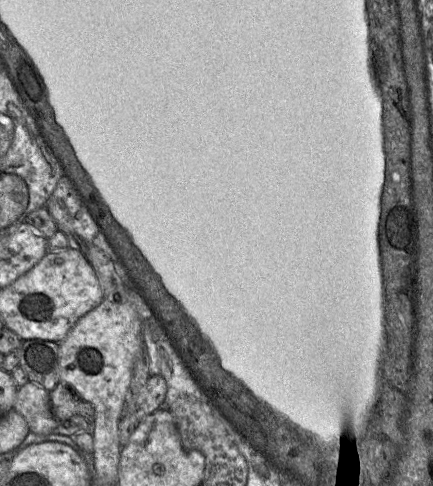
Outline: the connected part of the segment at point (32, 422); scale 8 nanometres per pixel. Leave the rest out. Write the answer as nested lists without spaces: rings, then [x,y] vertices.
[[[30,381],[18,389],[13,410],[26,420],[30,433],[53,434],[59,423],[51,410],[50,392]]]

